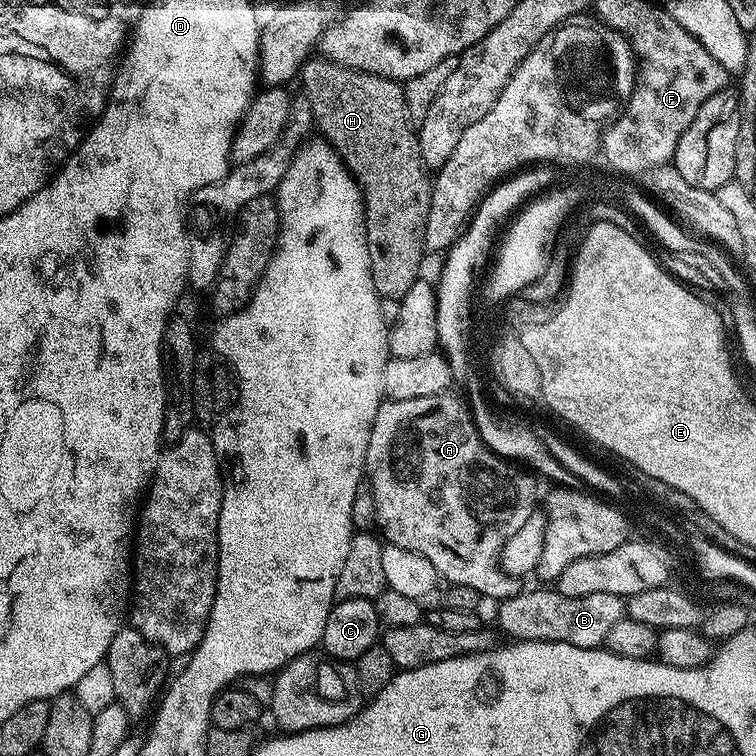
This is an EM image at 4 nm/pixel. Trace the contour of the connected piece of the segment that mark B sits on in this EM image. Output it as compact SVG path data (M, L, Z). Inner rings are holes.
M536 588L533 592L521 590L516 597L499 601L496 620L508 638L513 641L566 642L570 646L596 650L607 641L610 630L614 630L617 622L625 619L626 600L623 596L590 594L582 598L570 598L548 588Z

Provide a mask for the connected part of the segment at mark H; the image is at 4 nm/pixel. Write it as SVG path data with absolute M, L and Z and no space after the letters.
M309 58L300 66L298 84L304 87L302 96L309 102L315 131L340 153L344 163L348 165L351 175L355 177L357 185L362 189L362 195L364 197L364 227L368 238L368 257L370 258L370 270L372 271L372 281L374 282L376 295L381 298L399 298L404 296L406 290L410 290L410 286L414 286L414 282L421 279L422 276L422 272L420 272L420 258L424 258L426 254L424 251L424 227L426 226L426 218L428 217L428 210L430 208L432 189L430 187L429 169L424 167L424 159L420 157L420 141L418 139L417 129L413 127L408 119L403 83L391 80L390 78L382 78L378 74L359 72L353 68L343 68L335 64L332 60Z

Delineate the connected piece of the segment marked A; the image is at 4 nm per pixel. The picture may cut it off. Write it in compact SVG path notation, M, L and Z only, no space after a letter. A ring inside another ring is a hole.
M452 395L385 399L372 423L364 459L366 479L372 484L377 508L376 523L383 539L402 546L402 550L414 550L414 554L430 558L430 566L434 566L437 577L444 582L452 576L452 524L492 524L492 516L480 516L476 504L468 504L468 508L448 508L448 504L468 500L468 496L460 496L460 492L464 492L460 484L472 484L472 480L464 480L464 476L484 476L484 472L472 472L472 468L492 468L492 476L500 476L500 500L516 500L516 492L520 492L520 520L516 520L516 512L512 512L512 524L525 525L526 518L538 508L537 501L536 504L532 501L537 481L485 446L467 403ZM412 492L420 492L420 500L424 500L424 496L428 496L428 500L436 496L436 500L444 500L444 508L412 504Z

